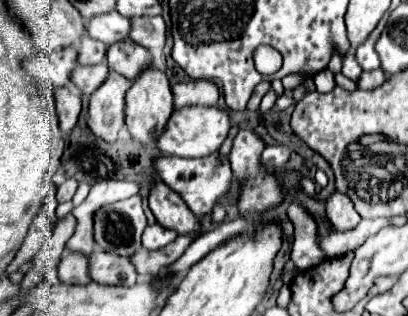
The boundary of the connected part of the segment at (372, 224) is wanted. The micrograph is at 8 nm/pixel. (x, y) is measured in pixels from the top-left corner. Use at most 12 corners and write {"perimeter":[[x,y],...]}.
{"perimeter":[[385,218],[361,220],[347,232],[331,230],[319,240],[327,258],[359,248],[369,234],[389,226]]}

